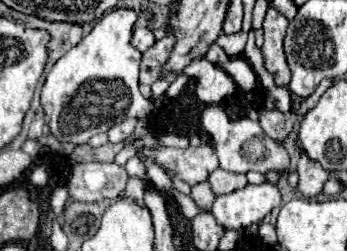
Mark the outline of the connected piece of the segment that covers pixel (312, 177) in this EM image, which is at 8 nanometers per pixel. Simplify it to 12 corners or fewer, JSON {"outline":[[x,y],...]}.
{"outline":[[304,151],[298,159],[298,191],[314,197],[322,191],[328,171]]}

